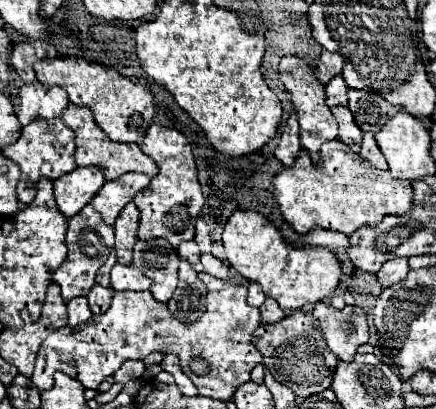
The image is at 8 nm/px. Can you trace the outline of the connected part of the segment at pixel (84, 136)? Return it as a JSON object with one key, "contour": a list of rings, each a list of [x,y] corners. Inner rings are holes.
{"contour":[[[68,104],[62,112],[62,122],[66,126],[70,126],[76,134],[76,164],[78,166],[96,166],[102,170],[106,180],[114,180],[126,172],[142,172],[146,176],[154,176],[158,174],[158,166],[152,158],[148,158],[138,144],[120,144],[120,142],[112,142],[104,130],[96,124],[92,112],[86,106],[76,106],[76,104]]]}

